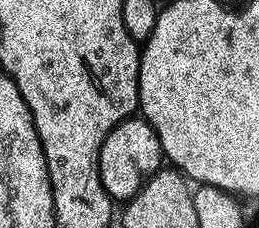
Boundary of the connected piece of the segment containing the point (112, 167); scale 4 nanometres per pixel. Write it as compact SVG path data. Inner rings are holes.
M132 116L121 120L109 136L105 136L105 144L101 144L99 153L99 175L105 192L116 203L123 204L134 197L147 182L148 178L158 173L164 165L161 140L147 119Z

